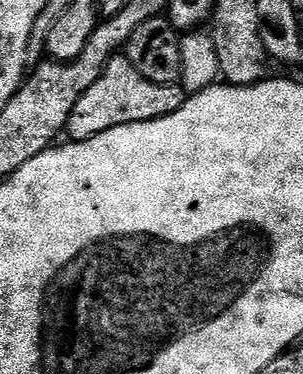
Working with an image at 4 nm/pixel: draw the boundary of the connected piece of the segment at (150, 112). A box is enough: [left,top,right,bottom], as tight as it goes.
[65,54,184,142]

